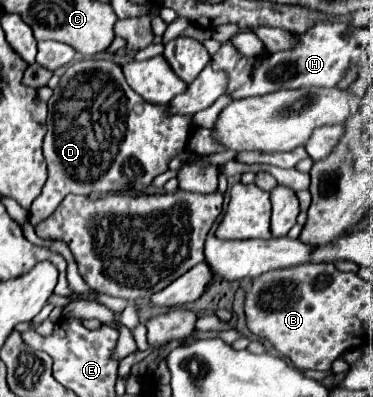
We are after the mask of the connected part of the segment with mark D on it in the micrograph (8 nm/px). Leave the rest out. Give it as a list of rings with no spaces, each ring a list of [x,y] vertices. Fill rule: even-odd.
[[[162,42],[150,44],[136,54],[136,60],[144,62],[128,62],[122,66],[124,72],[106,58],[80,60],[64,72],[48,100],[48,132],[44,138],[48,180],[30,208],[36,218],[52,216],[66,194],[88,196],[128,188],[144,192],[152,178],[166,172],[170,160],[186,150],[190,130],[194,130],[192,114],[172,114],[166,104],[186,92],[188,84],[172,72],[164,56],[158,56],[162,52]]]

